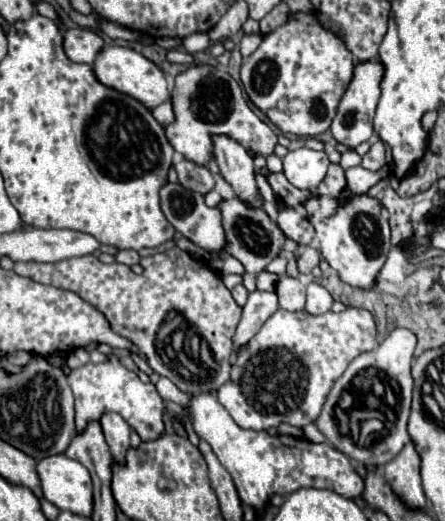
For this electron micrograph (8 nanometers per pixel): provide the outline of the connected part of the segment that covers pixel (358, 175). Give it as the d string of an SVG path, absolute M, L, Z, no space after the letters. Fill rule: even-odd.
M385 164L377 172L369 172L363 166L355 166L345 170L345 176L347 176L347 194L361 194L373 188L379 180L395 176L395 164Z

